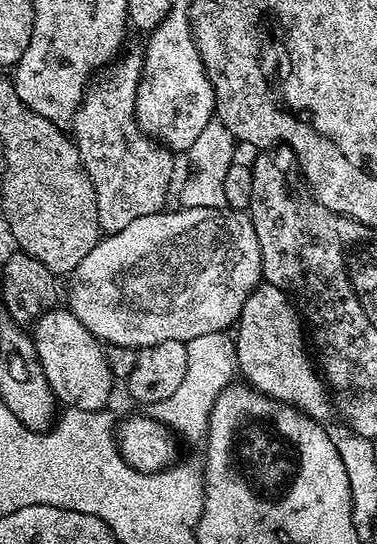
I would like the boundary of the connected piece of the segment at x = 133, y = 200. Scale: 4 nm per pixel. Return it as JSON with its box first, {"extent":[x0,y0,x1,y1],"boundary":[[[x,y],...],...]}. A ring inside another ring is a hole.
{"extent":[70,48,173,234],"boundary":[[[139,48],[126,53],[123,54],[124,61],[122,57],[111,67],[95,74],[85,92],[84,102],[70,122],[70,133],[80,152],[80,161],[94,187],[94,199],[98,203],[98,223],[105,234],[123,231],[129,223],[134,223],[134,219],[161,212],[167,206],[164,204],[168,201],[168,188],[172,185],[173,150],[143,133],[140,124],[136,122],[136,92],[144,66],[144,54]]]}

